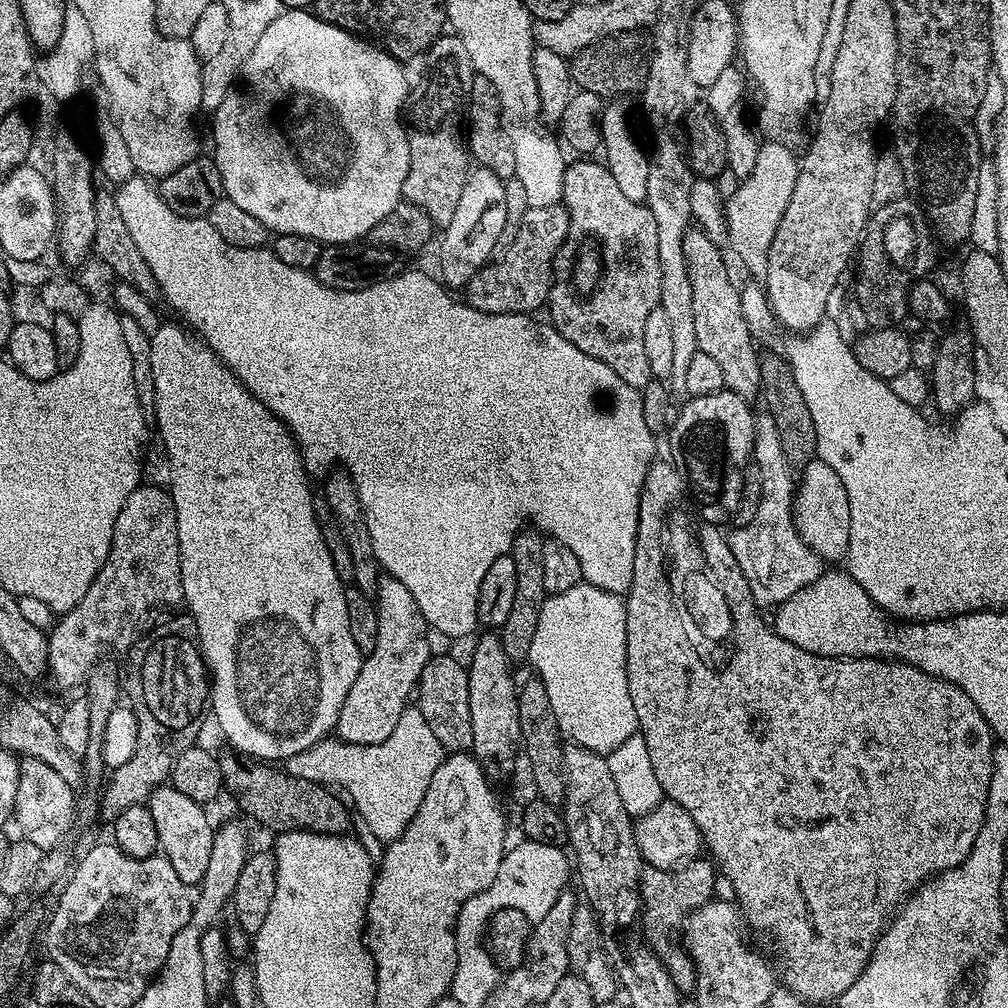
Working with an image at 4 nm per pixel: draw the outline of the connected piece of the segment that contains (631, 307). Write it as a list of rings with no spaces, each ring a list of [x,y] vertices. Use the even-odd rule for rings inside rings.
[[[592,158],[576,159],[578,160],[573,164],[571,161],[565,167],[562,200],[568,211],[568,230],[584,232],[586,240],[590,242],[590,254],[594,256],[594,262],[598,266],[598,274],[594,278],[594,284],[586,290],[561,288],[553,284],[550,300],[560,307],[556,312],[557,318],[560,319],[559,327],[563,329],[564,337],[571,344],[578,346],[578,350],[582,350],[590,358],[598,358],[598,362],[610,366],[610,370],[614,370],[614,374],[618,374],[622,382],[642,390],[649,380],[653,379],[644,345],[646,322],[650,318],[650,310],[658,307],[660,287],[663,284],[657,223],[647,203],[631,200],[626,198],[626,194],[622,194],[622,186],[618,186],[611,168],[603,163],[595,164]],[[563,290],[570,290],[570,296],[567,297]]]

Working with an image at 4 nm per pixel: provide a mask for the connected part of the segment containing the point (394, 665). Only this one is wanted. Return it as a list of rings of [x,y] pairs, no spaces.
[[[404,583],[400,588],[388,588],[388,596],[396,596],[396,600],[384,604],[383,596],[375,597],[378,637],[374,650],[361,661],[358,678],[340,708],[334,730],[344,743],[374,745],[385,741],[397,728],[407,703],[405,700],[430,662],[432,650],[423,640],[428,627],[409,588]]]

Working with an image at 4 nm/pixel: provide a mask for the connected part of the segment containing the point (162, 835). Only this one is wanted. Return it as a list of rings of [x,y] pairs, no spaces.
[[[157,786],[152,789],[152,795],[146,803],[158,830],[159,851],[168,859],[170,866],[174,866],[178,878],[182,878],[184,884],[199,885],[206,874],[214,833],[213,825],[208,825],[207,814],[200,809],[203,808],[201,801],[182,794],[177,788]]]

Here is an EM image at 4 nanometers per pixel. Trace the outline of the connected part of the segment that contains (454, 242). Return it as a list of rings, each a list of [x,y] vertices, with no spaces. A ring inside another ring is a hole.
[[[473,167],[468,174],[468,183],[464,186],[464,193],[456,207],[455,222],[447,225],[443,229],[444,241],[441,242],[440,248],[444,253],[440,256],[440,272],[438,276],[441,281],[449,289],[460,288],[463,289],[471,280],[472,276],[478,271],[478,263],[476,259],[483,254],[484,248],[480,244],[472,244],[474,240],[475,230],[482,229],[488,218],[496,213],[502,211],[504,208],[504,184],[500,181],[500,176],[496,172],[491,172],[488,168]],[[454,251],[461,256],[462,259],[457,262],[450,253]]]

